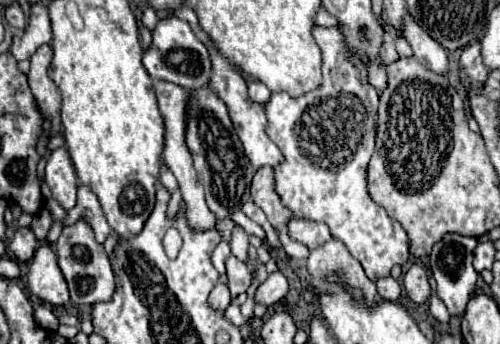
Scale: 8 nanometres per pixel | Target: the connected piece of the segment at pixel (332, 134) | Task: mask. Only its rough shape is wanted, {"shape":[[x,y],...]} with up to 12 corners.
{"shape":[[337,28],[323,86],[265,106],[295,218],[371,280],[409,238],[367,192],[379,94]]}

